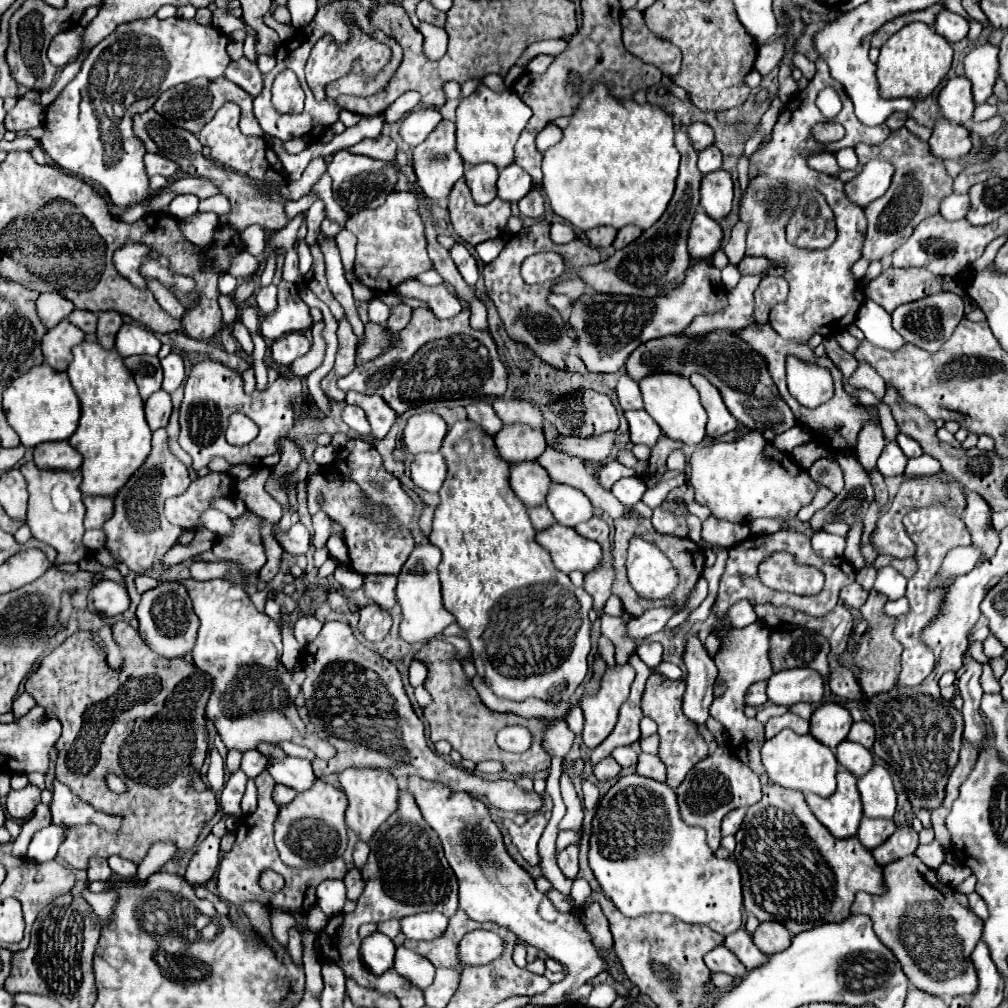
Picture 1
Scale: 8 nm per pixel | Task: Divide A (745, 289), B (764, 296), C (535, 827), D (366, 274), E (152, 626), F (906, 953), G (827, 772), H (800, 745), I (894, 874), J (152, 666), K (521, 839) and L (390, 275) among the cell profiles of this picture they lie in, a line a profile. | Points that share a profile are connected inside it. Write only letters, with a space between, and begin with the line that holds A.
A
B
C K
D L
E
F I
G H
J

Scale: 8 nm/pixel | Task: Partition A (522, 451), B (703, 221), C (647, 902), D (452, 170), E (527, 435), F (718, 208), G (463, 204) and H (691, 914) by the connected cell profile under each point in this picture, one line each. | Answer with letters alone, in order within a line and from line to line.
A E
B
C H
D
F
G

